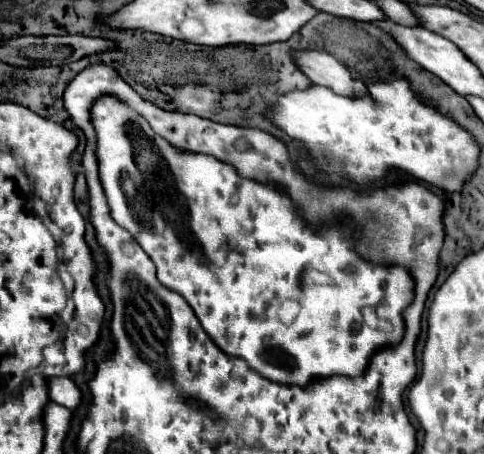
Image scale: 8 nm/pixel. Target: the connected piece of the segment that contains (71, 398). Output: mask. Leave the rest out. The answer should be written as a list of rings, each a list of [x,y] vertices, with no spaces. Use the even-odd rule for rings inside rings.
[[[50,378],[48,390],[50,390],[52,402],[66,406],[68,410],[76,410],[80,406],[82,392],[72,378]]]

